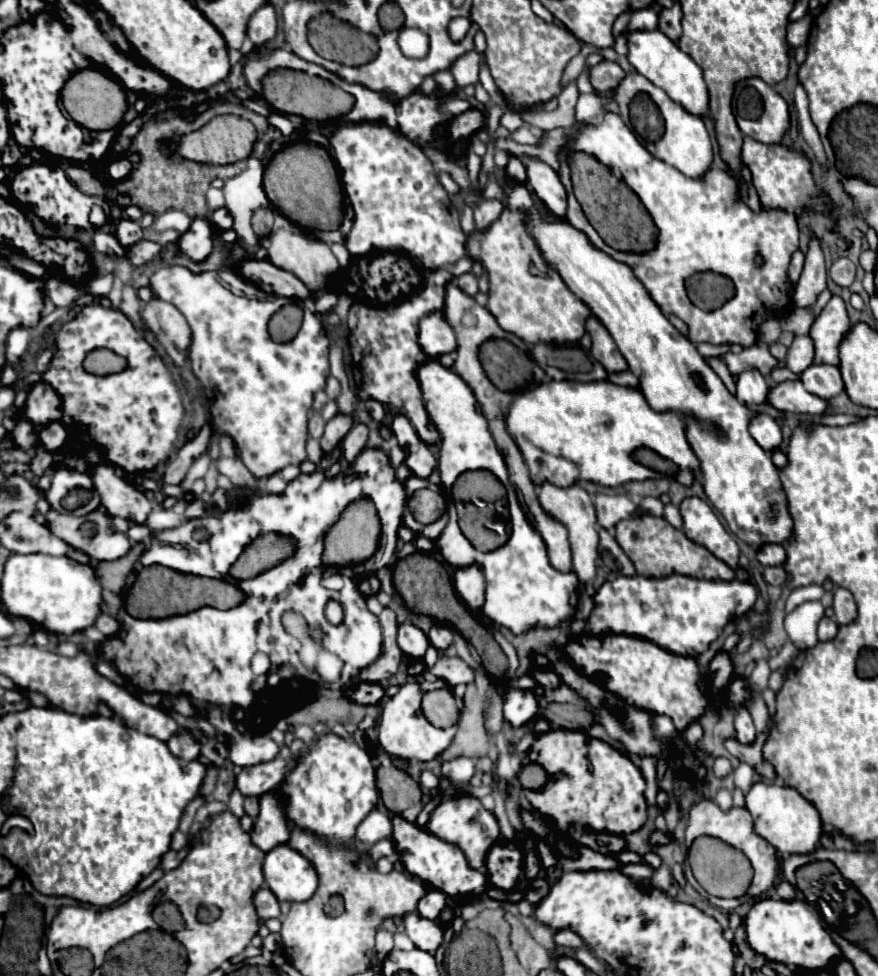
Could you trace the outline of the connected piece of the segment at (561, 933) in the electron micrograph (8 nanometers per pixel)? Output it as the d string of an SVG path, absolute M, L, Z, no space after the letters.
M558 930L556 936L554 936L554 942L558 946L568 946L568 948L580 948L580 946L584 946L582 938L576 932L572 932L572 930Z

